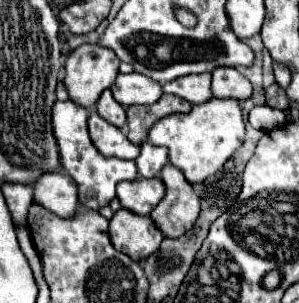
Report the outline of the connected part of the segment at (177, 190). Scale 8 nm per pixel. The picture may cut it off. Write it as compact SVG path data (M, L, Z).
M165 165L159 177L165 183L165 197L153 209L151 219L165 237L181 237L199 217L199 195L173 165Z

